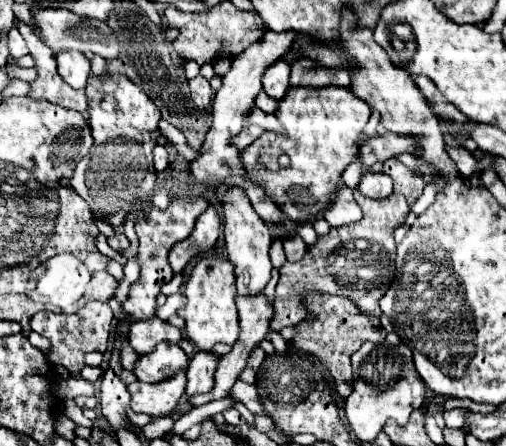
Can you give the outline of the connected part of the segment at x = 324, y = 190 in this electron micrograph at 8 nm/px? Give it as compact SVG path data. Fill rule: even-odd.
M322 87L322 89L290 89L280 101L278 115L286 135L268 133L248 145L242 153L242 165L248 179L262 187L278 209L296 223L318 219L332 203L342 171L356 161L358 141L364 135L364 127L370 119L370 107L366 101L354 97L346 87ZM278 155L290 155L290 165L280 167Z

